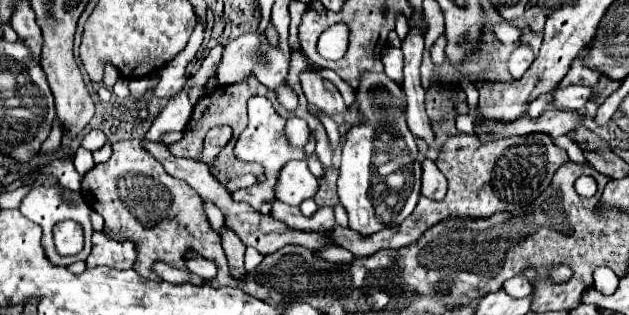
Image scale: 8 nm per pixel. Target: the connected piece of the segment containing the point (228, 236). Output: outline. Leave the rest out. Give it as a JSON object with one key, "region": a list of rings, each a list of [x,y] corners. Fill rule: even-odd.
{"region":[[[223,229],[221,235],[221,245],[223,245],[223,251],[229,259],[229,269],[231,269],[231,275],[237,277],[237,279],[243,279],[245,277],[245,267],[243,267],[243,253],[245,253],[245,245],[243,241],[239,239],[239,235],[233,231],[233,229]]]}

